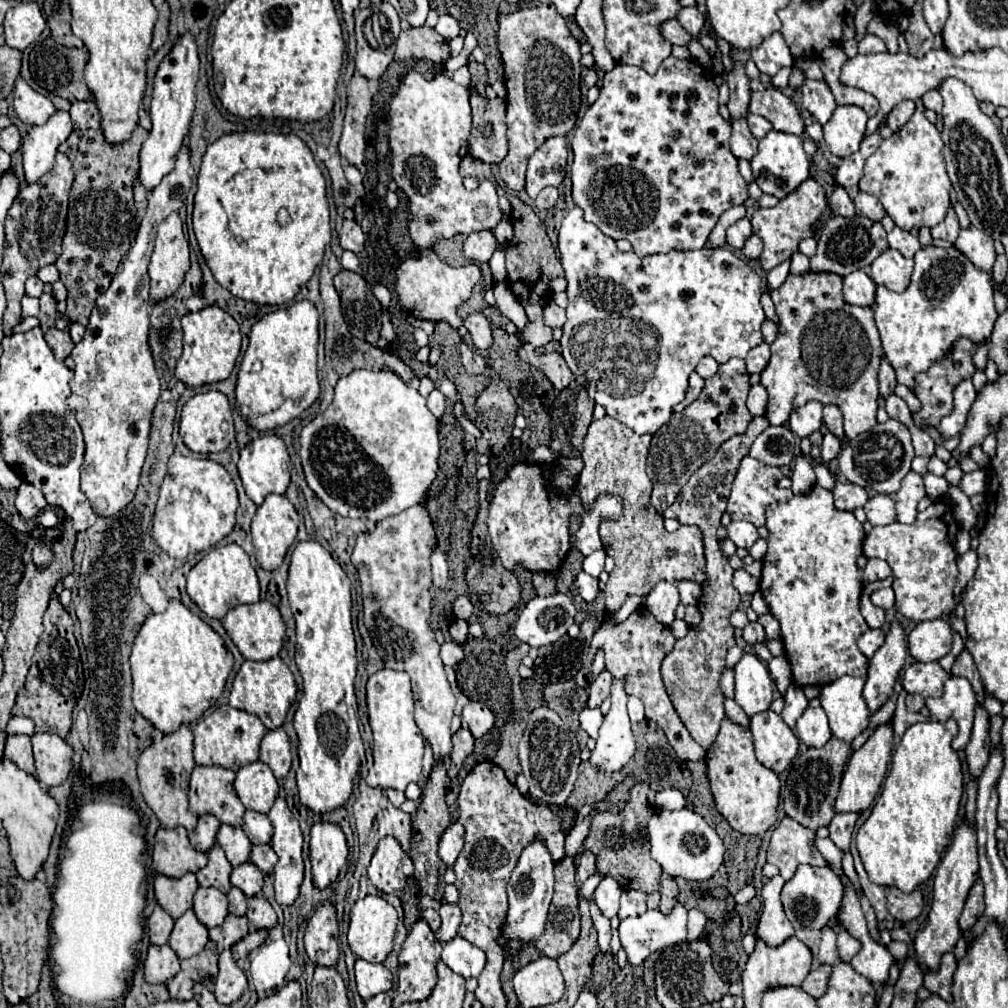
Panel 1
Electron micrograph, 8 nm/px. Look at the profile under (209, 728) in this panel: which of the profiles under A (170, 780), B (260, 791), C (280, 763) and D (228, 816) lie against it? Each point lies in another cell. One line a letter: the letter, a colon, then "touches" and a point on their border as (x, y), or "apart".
A: touches (192, 748)
B: touches (246, 765)
C: touches (260, 744)
D: touches (217, 765)

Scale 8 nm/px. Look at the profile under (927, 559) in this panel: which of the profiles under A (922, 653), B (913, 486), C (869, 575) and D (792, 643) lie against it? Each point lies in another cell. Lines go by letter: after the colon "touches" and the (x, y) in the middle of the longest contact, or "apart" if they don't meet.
A: touches (932, 618)
B: touches (907, 523)
C: touches (885, 560)
D: touches (862, 543)

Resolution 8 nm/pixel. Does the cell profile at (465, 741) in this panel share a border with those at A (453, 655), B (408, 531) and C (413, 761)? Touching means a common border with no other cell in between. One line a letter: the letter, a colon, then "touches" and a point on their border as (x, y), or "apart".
A: apart
B: touches (452, 749)
C: apart

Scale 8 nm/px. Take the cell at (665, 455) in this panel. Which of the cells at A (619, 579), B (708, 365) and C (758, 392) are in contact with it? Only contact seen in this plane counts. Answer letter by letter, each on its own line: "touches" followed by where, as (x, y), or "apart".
A: touches (651, 479)
B: touches (714, 374)
C: touches (746, 402)

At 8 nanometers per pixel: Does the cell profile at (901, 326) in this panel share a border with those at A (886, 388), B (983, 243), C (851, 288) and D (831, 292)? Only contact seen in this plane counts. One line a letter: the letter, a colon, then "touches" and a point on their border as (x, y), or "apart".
A: touches (892, 367)
B: touches (970, 260)
C: touches (874, 296)
D: touches (877, 330)

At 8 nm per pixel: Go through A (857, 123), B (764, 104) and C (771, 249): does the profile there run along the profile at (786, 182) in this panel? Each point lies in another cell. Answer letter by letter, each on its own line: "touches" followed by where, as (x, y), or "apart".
A: apart
B: touches (787, 133)
C: touches (794, 189)

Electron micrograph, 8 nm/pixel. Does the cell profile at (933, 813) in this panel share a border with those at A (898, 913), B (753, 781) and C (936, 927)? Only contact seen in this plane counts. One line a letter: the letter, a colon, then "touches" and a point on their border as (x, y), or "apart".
A: touches (900, 889)
B: apart
C: touches (946, 848)

